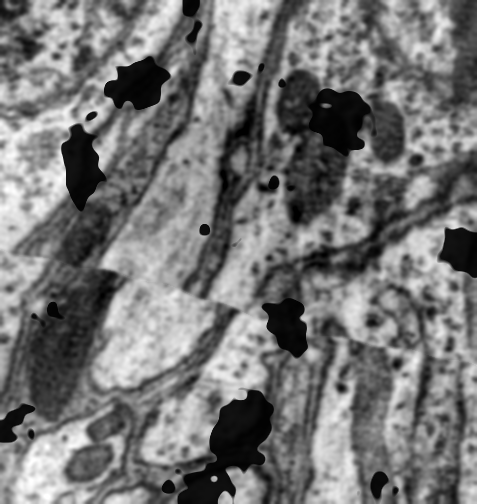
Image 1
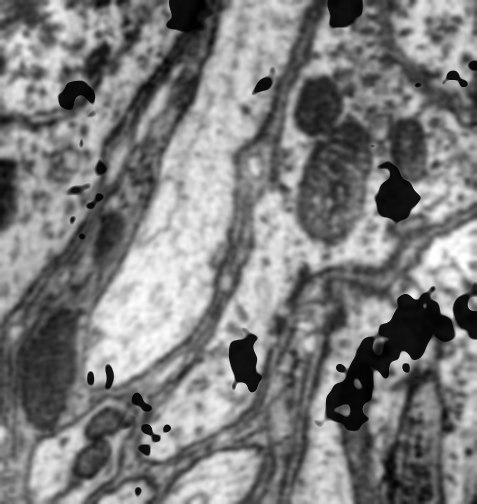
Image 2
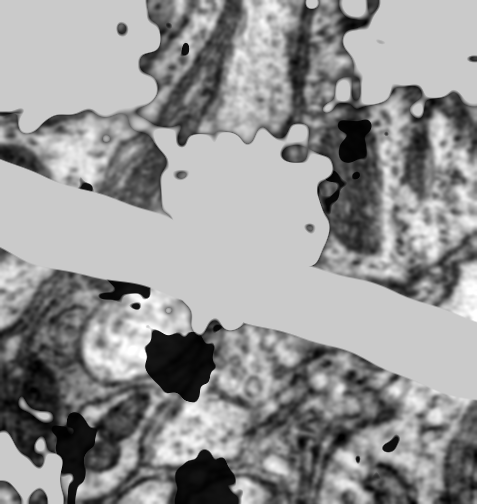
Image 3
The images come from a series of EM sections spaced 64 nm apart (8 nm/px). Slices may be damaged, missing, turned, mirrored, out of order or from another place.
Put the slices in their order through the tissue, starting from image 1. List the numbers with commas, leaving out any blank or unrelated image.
1, 2, 3

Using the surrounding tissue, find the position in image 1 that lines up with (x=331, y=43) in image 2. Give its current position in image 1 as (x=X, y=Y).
(x=309, y=40)

